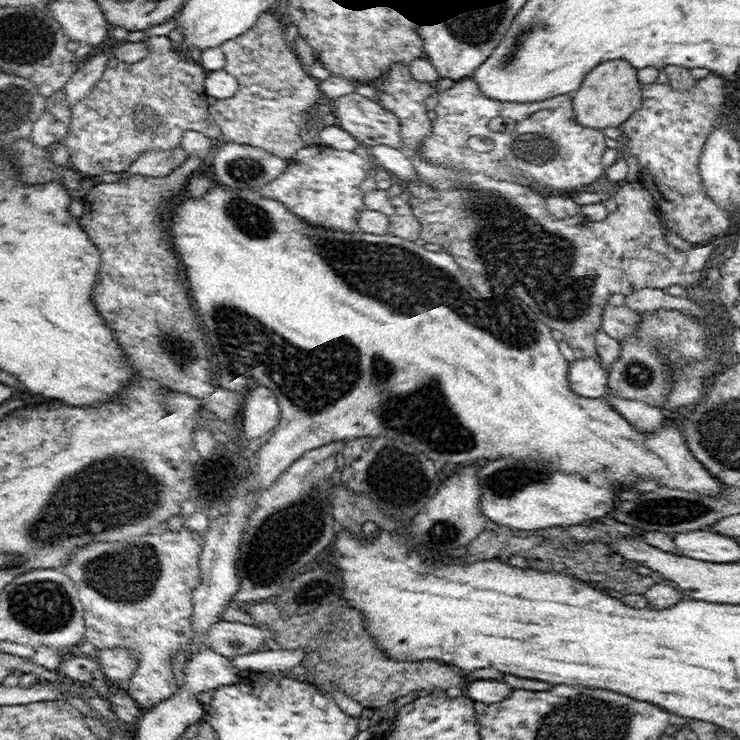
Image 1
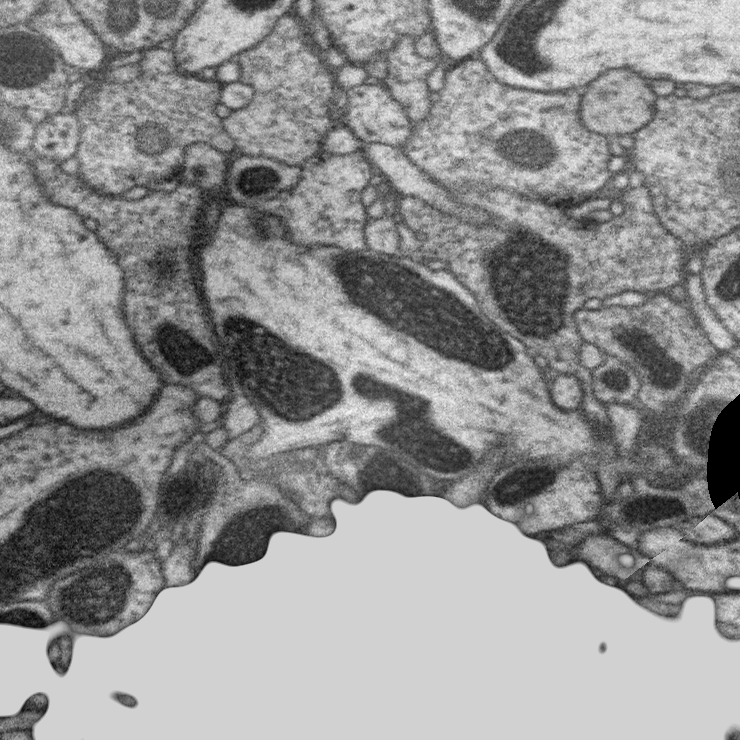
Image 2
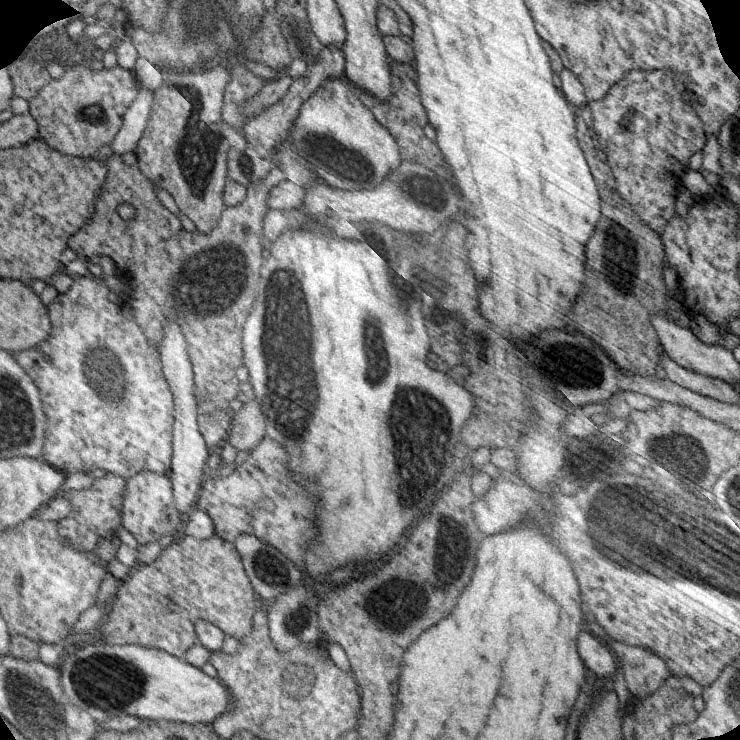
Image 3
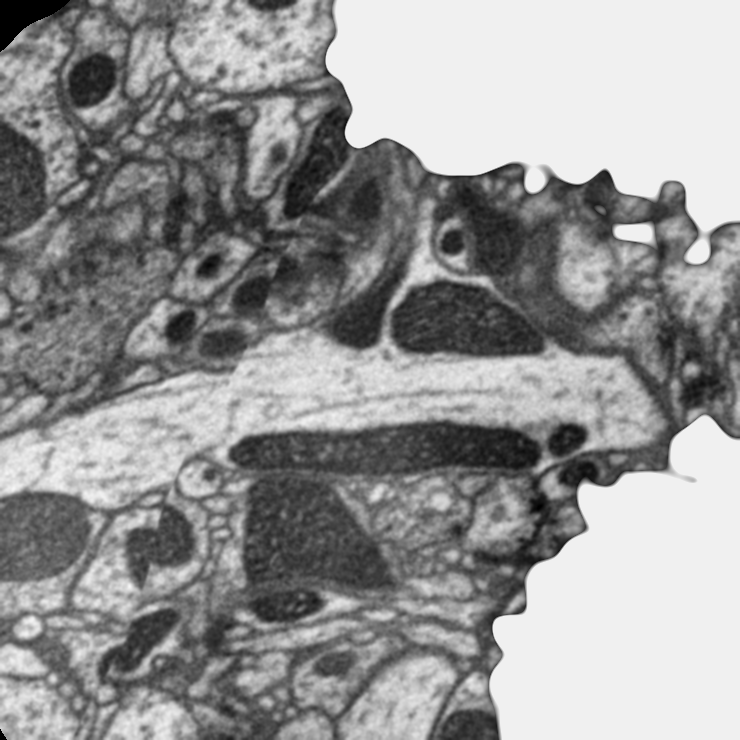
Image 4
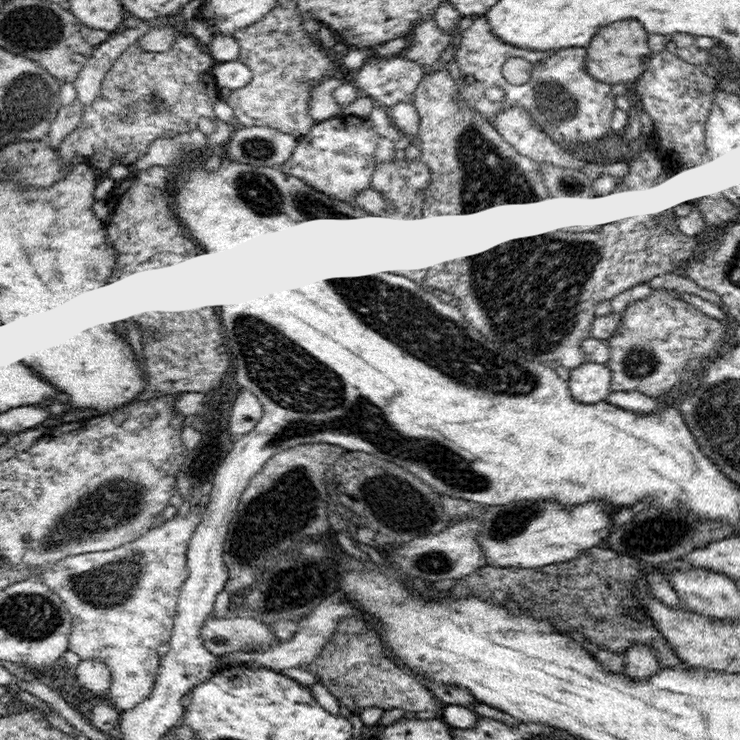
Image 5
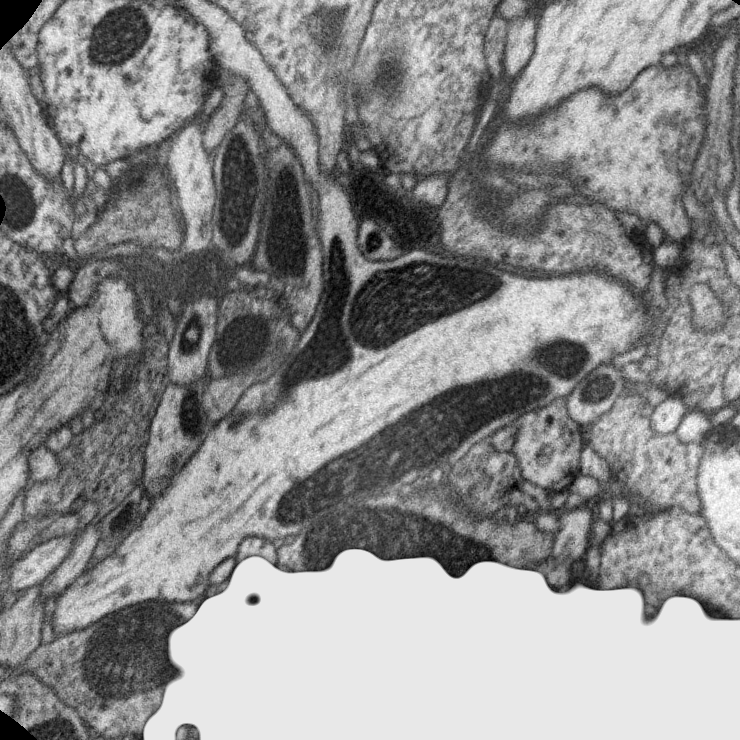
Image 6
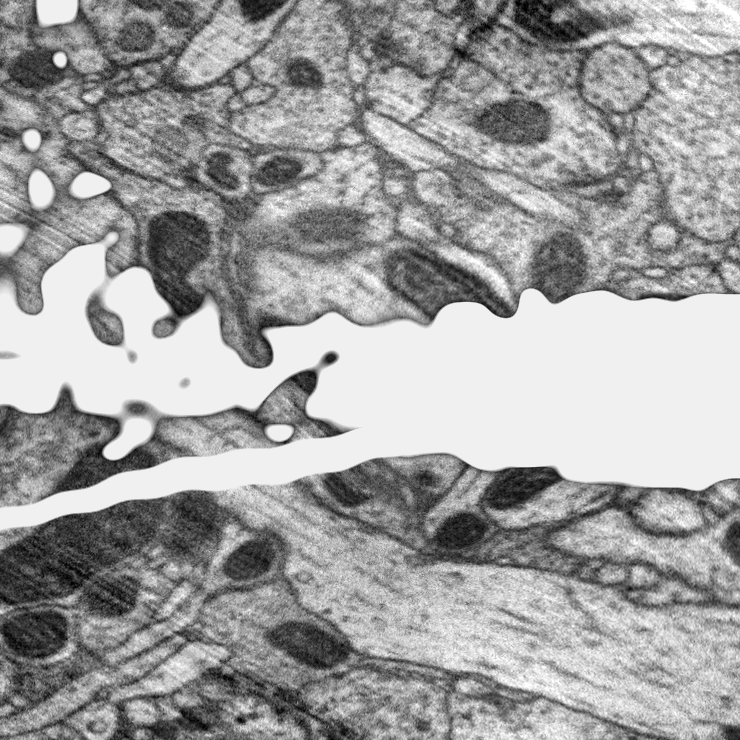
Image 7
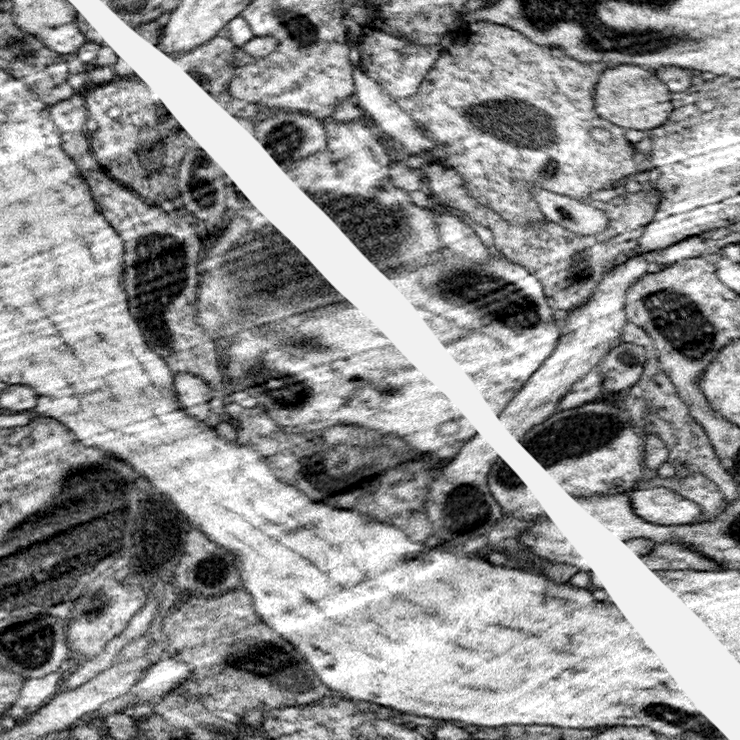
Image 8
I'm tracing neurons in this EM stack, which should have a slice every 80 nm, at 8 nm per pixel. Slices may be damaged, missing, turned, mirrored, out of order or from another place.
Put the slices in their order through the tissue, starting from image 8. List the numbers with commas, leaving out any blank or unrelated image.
8, 7, 3, 2, 1, 5, 6, 4

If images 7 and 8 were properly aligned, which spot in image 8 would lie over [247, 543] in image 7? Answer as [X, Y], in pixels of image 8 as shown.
[213, 550]

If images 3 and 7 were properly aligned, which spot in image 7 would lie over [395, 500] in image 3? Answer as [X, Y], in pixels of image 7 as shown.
[263, 300]

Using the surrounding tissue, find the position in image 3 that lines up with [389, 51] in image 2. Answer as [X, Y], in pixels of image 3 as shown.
[89, 533]

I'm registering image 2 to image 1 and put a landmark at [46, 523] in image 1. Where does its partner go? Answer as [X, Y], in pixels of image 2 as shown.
[19, 552]

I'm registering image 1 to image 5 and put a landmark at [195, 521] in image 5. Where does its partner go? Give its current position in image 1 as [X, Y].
[211, 532]

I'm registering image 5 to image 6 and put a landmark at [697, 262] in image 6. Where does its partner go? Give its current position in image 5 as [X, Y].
[104, 140]

